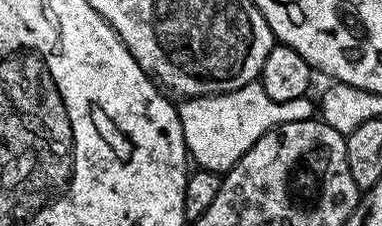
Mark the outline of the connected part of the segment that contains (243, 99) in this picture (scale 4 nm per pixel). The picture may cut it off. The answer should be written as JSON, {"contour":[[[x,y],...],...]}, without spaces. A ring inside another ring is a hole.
{"contour":[[[259,81],[247,83],[221,95],[199,95],[196,99],[183,100],[178,110],[182,137],[188,146],[191,162],[206,171],[229,171],[251,149],[254,141],[258,141],[258,137],[265,135],[271,127],[313,118],[314,103],[310,100],[305,97],[275,103],[266,97],[266,91]]]}

